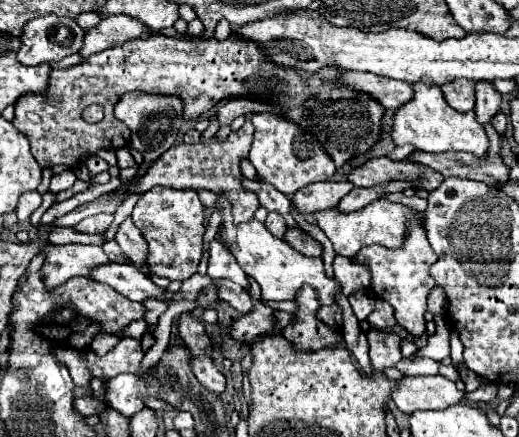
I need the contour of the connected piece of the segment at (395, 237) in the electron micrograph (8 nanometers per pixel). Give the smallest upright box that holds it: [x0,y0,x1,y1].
[315,200,413,258]

